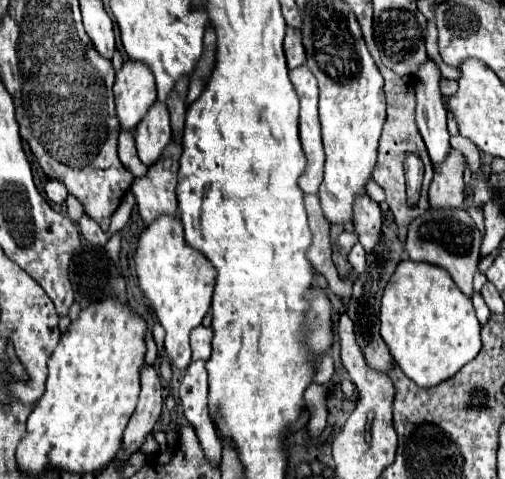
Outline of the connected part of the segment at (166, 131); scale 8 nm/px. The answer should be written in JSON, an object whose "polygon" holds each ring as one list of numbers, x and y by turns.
{"polygon":[[163,102,151,104,149,112,143,116,143,120,135,126,135,142,137,152,143,164,151,166,157,156,163,152,165,144,171,140,171,126,169,126,169,112]]}

